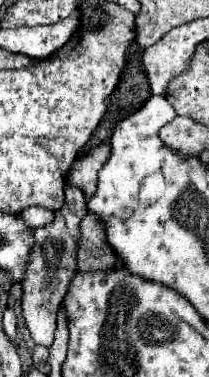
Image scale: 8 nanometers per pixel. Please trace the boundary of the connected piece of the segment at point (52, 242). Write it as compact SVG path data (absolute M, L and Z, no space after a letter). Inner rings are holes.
M67 184L65 204L61 210L55 212L53 222L33 230L35 244L29 252L29 258L27 258L29 264L21 280L21 288L23 288L21 308L35 344L43 344L47 348L53 344L53 336L57 328L57 310L67 292L71 278L75 276L75 244L79 240L79 222L83 220L85 214L87 214L87 200L83 192Z

